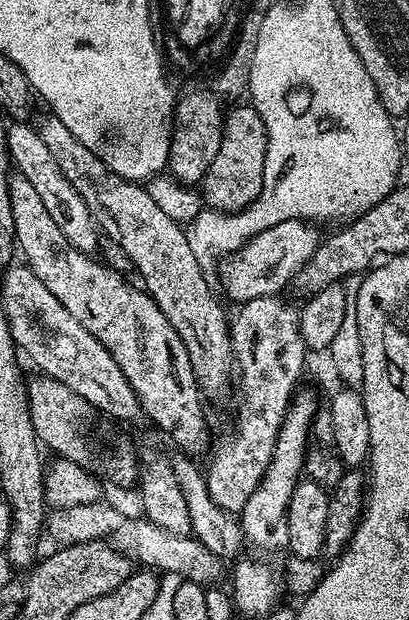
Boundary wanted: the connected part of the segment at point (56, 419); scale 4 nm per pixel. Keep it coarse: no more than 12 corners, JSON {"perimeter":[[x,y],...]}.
{"perimeter":[[48,375],[27,380],[36,438],[84,467],[100,454],[114,486],[135,488],[138,451],[83,435],[96,407]]}

